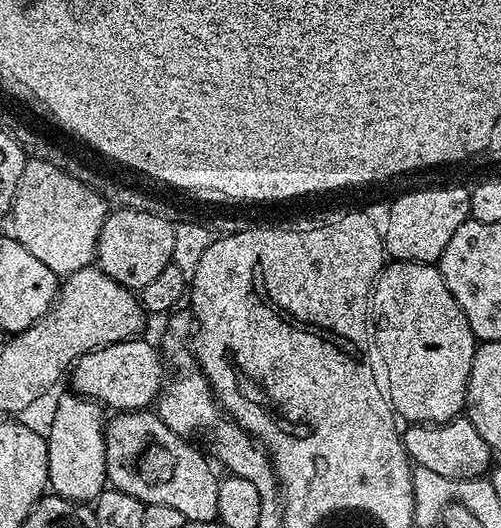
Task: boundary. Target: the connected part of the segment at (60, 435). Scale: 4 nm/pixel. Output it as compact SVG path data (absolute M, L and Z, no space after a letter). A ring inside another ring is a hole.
M75 392L68 395L56 406L52 423L46 429L48 440L48 485L51 493L66 500L91 503L100 497L109 485L106 472L106 444L104 428L106 414L99 402L82 398Z

